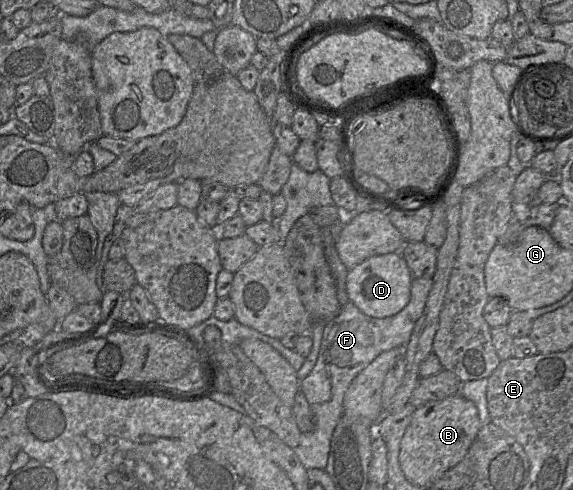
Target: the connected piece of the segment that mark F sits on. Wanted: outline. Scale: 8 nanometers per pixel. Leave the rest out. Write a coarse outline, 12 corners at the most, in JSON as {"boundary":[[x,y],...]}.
{"boundary":[[433,278],[409,303],[370,317],[352,302],[325,323],[300,382],[315,416],[293,449],[325,469],[351,382],[381,353],[406,347]]}

